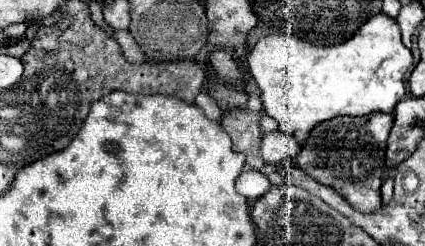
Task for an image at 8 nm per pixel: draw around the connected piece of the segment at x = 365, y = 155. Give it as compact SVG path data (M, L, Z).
M391 114L369 116L335 116L317 124L303 144L297 164L317 182L331 186L349 204L359 210L375 210L383 204L381 186L385 176L385 146L393 128Z

